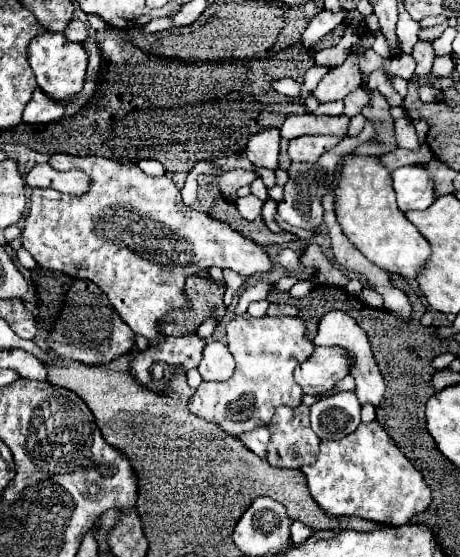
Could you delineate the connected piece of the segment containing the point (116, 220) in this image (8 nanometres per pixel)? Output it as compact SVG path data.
M55 153L48 161L55 170L81 170L89 176L87 194L57 194L53 188L33 188L31 208L25 218L23 228L23 248L37 260L45 270L59 270L73 278L85 278L95 282L109 298L113 308L121 314L125 324L139 336L147 340L159 340L161 324L165 316L173 310L187 312L189 300L179 300L183 296L183 284L189 276L199 274L209 266L231 268L239 274L249 276L255 272L267 272L271 268L269 256L259 244L237 234L225 222L219 222L203 212L185 208L179 188L167 176L151 178L133 162L115 162L101 156L75 156Z

